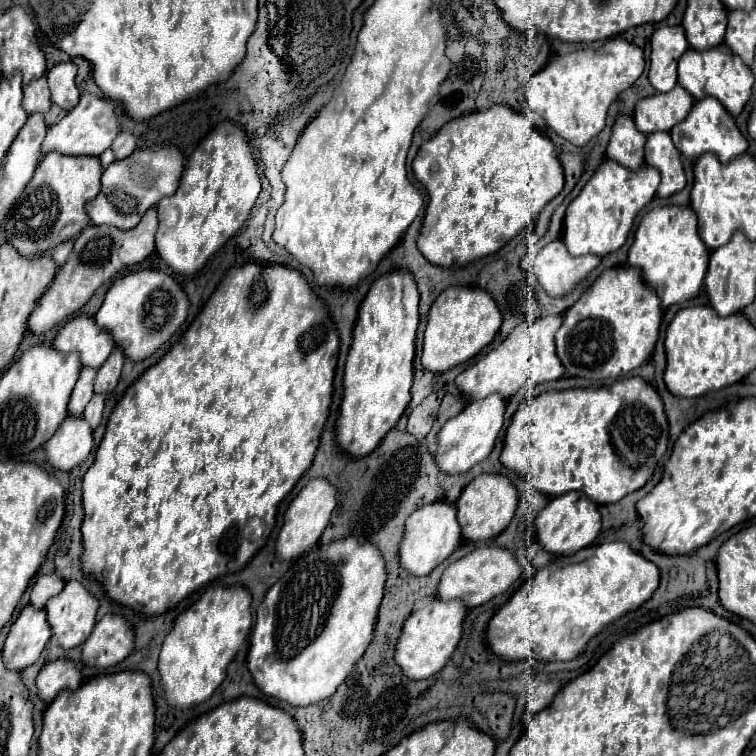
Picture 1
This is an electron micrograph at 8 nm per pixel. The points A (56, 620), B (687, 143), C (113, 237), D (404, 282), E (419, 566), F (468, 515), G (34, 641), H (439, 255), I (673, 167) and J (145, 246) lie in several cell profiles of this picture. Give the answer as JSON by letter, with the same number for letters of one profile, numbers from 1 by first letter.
{"A":1,"B":2,"C":3,"D":4,"E":5,"F":6,"G":7,"H":8,"I":9,"J":3}

